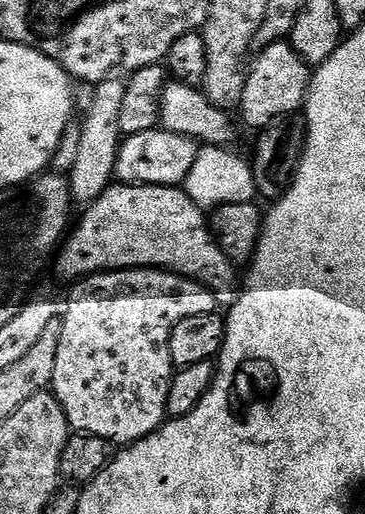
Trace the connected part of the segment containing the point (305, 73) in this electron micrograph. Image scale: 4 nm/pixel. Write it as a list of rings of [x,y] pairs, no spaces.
[[[285,40],[272,42],[249,68],[239,114],[245,117],[247,125],[256,128],[264,128],[286,116],[296,115],[309,96],[310,81],[310,63],[302,58],[296,46]]]

